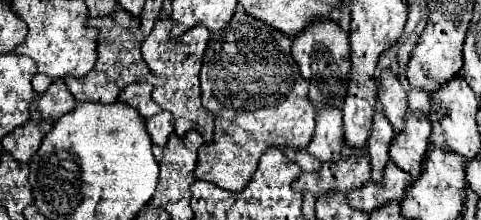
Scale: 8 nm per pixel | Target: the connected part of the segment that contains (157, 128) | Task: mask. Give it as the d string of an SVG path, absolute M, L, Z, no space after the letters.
M158 112L156 116L146 120L146 130L154 144L164 146L168 142L168 136L174 132L174 120L170 112Z

